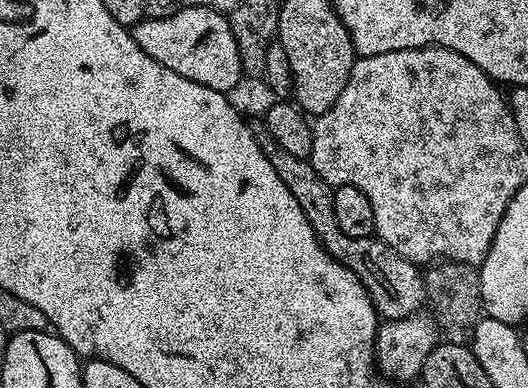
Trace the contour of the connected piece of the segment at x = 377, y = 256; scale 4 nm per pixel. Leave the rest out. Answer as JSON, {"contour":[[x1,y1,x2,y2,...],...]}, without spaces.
{"contour":[[260,125,254,131,262,153,266,153,270,165,274,166,275,173,285,182,294,199,302,207,306,219,310,221,315,235,320,243,332,257,340,264,346,265,358,277,360,283,368,290,377,314,384,319,401,319,404,316,417,314,427,302,423,272,417,264,404,259,396,250,392,250,376,236,370,238,354,239,346,237,338,226,334,214,334,189,328,182,318,176,308,159,291,156,270,137,267,127]]}

